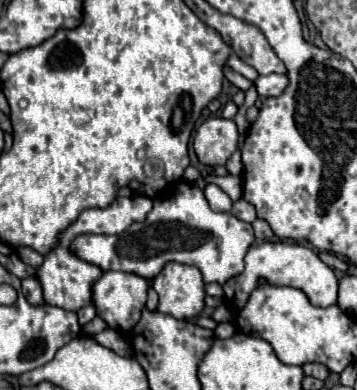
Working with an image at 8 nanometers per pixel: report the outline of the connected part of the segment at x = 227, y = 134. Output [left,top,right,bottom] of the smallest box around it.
[194,116,238,166]

